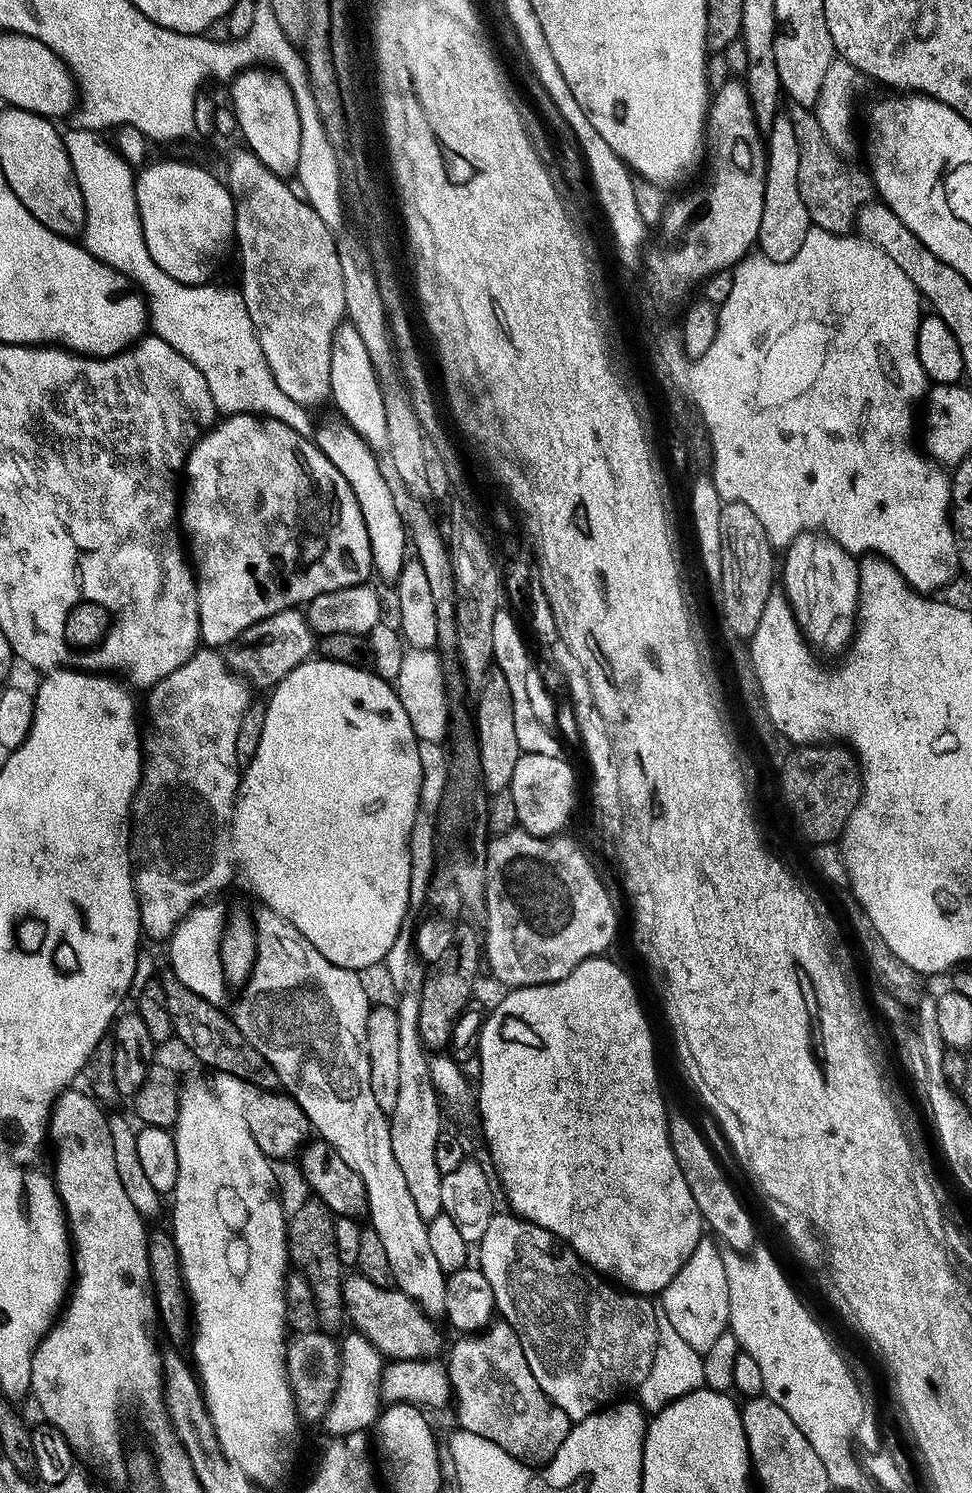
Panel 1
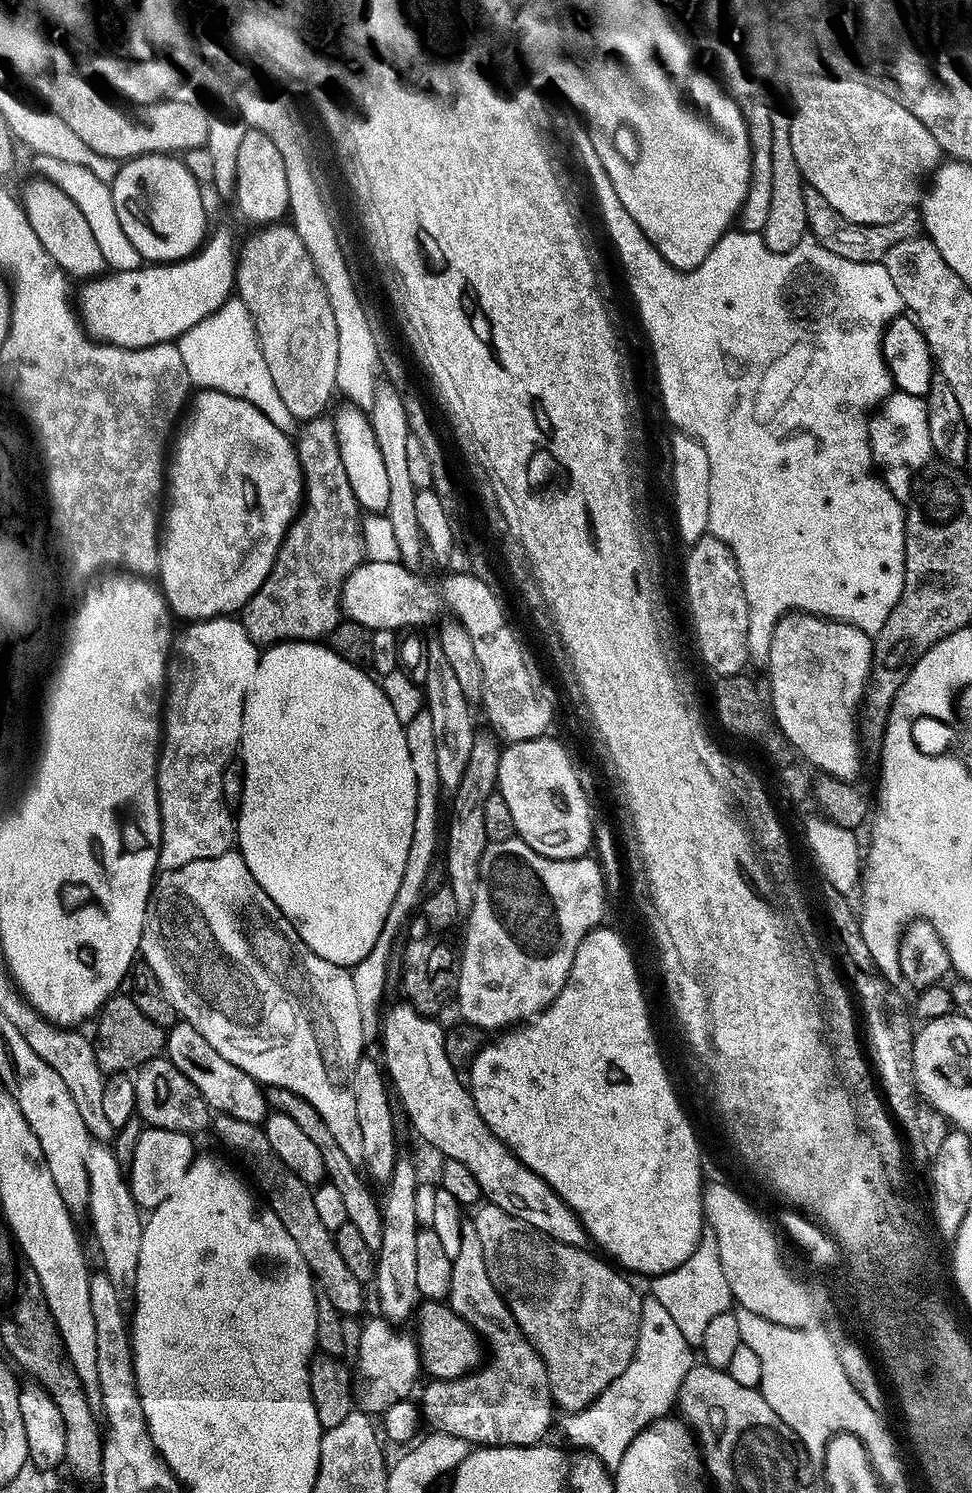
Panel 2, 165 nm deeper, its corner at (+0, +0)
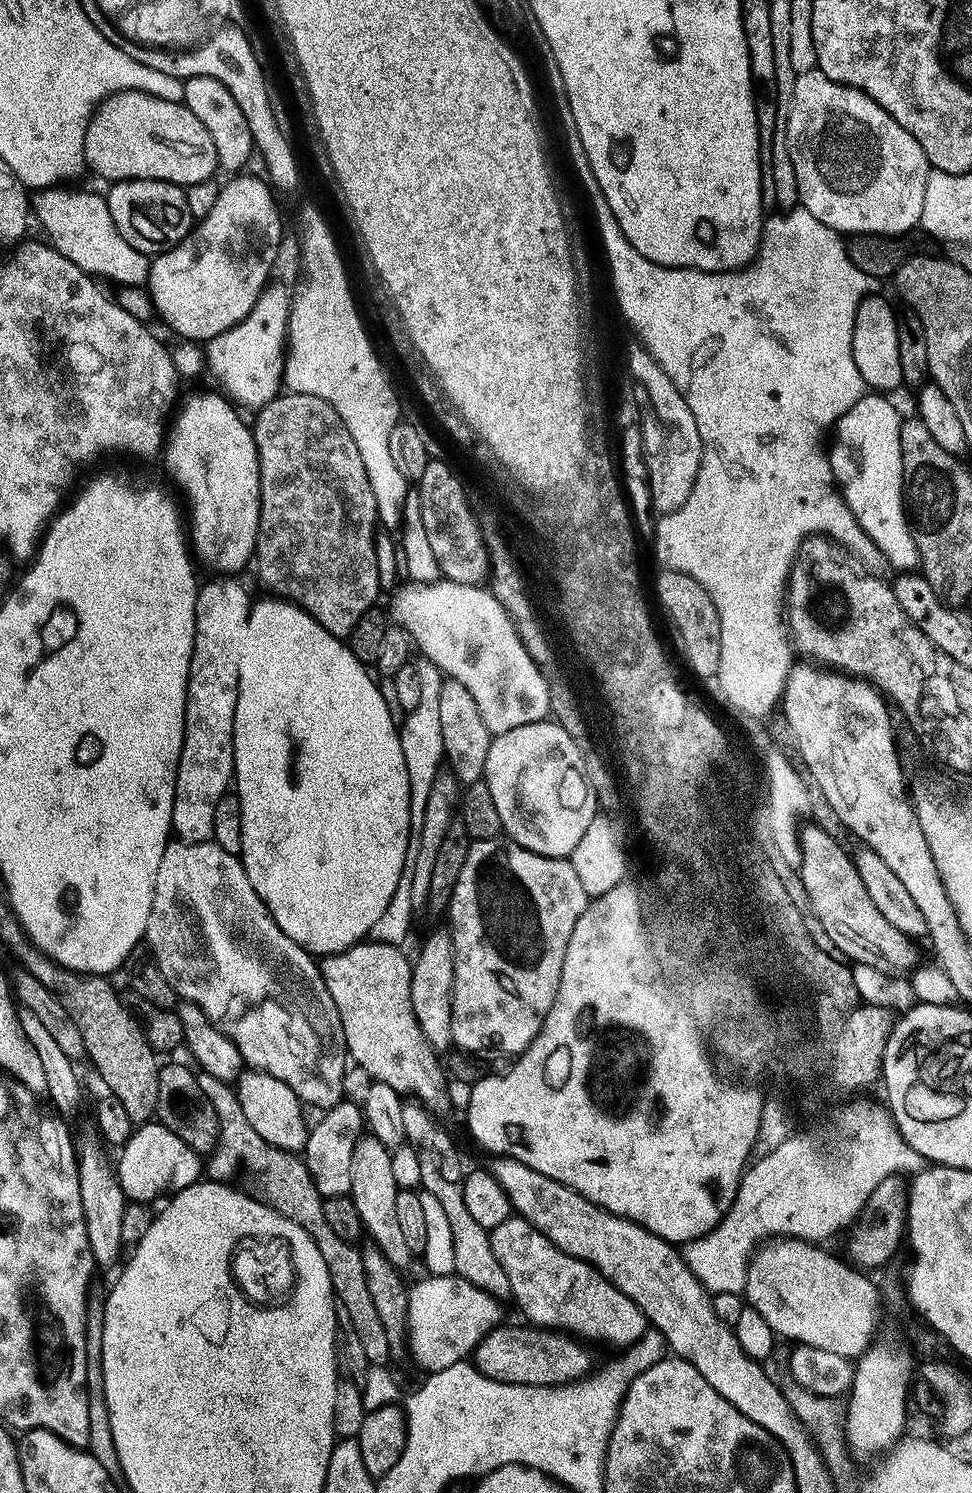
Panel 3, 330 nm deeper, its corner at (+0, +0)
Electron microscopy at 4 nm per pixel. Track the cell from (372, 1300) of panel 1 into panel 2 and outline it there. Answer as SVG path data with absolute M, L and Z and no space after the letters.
M425 1299L419 1305L414 1323L420 1331L418 1347L423 1371L433 1380L457 1380L476 1371L486 1360L486 1345L453 1308L439 1300Z

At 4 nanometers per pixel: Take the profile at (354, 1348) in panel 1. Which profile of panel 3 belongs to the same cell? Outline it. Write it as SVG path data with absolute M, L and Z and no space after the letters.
M455 1274L450 1276L425 1275L425 1280L420 1280L416 1285L409 1287L408 1291L408 1326L407 1346L411 1363L425 1368L425 1373L441 1372L446 1366L454 1366L467 1361L475 1353L480 1339L501 1323L501 1301L496 1300L490 1294L486 1294L480 1288L463 1280Z

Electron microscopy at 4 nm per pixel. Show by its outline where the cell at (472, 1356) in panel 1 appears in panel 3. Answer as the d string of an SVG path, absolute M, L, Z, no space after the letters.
M404 1102L402 1104L402 1115L405 1141L410 1147L416 1149L418 1166L422 1169L420 1188L425 1192L434 1194L434 1198L438 1198L442 1211L445 1212L446 1219L450 1222L450 1235L454 1238L455 1275L461 1276L463 1280L470 1282L498 1301L507 1301L512 1294L510 1290L510 1278L506 1278L506 1270L502 1270L502 1262L498 1262L498 1258L494 1258L494 1250L490 1246L490 1238L488 1237L489 1231L474 1222L473 1215L466 1210L466 1203L463 1197L466 1168L460 1165L460 1152L456 1149L456 1144L452 1141L451 1134L436 1121L439 1119L419 1102Z

